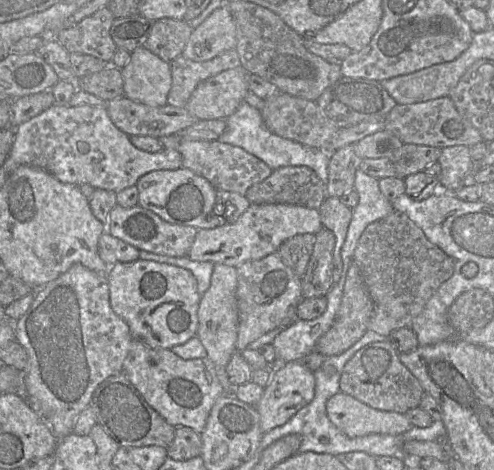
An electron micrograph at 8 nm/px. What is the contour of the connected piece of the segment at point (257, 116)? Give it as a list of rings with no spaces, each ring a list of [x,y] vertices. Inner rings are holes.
[[[243,101],[237,110],[226,118],[226,128],[217,139],[220,142],[237,146],[262,160],[272,170],[286,166],[306,166],[327,182],[330,154],[325,150],[310,148],[301,143],[282,138],[272,133],[265,125],[260,110]]]

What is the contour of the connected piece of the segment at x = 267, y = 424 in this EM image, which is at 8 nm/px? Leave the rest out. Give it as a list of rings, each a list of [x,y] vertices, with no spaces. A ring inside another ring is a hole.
[[[300,361],[278,364],[276,368],[269,370],[272,370],[269,383],[264,387],[260,400],[254,405],[263,433],[286,423],[294,414],[310,403],[315,391],[313,372]]]

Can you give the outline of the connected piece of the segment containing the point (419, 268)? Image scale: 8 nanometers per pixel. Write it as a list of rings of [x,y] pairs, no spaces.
[[[396,210],[366,226],[355,248],[353,262],[358,265],[373,301],[373,315],[368,330],[385,337],[397,329],[411,328],[413,320],[423,311],[429,299],[454,272],[452,258],[429,241],[423,230],[405,213]]]

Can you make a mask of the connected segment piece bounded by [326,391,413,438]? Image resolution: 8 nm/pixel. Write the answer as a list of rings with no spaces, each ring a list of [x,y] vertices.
[[[341,391],[329,398],[326,413],[351,438],[369,434],[400,435],[413,427],[405,414],[372,408]]]

